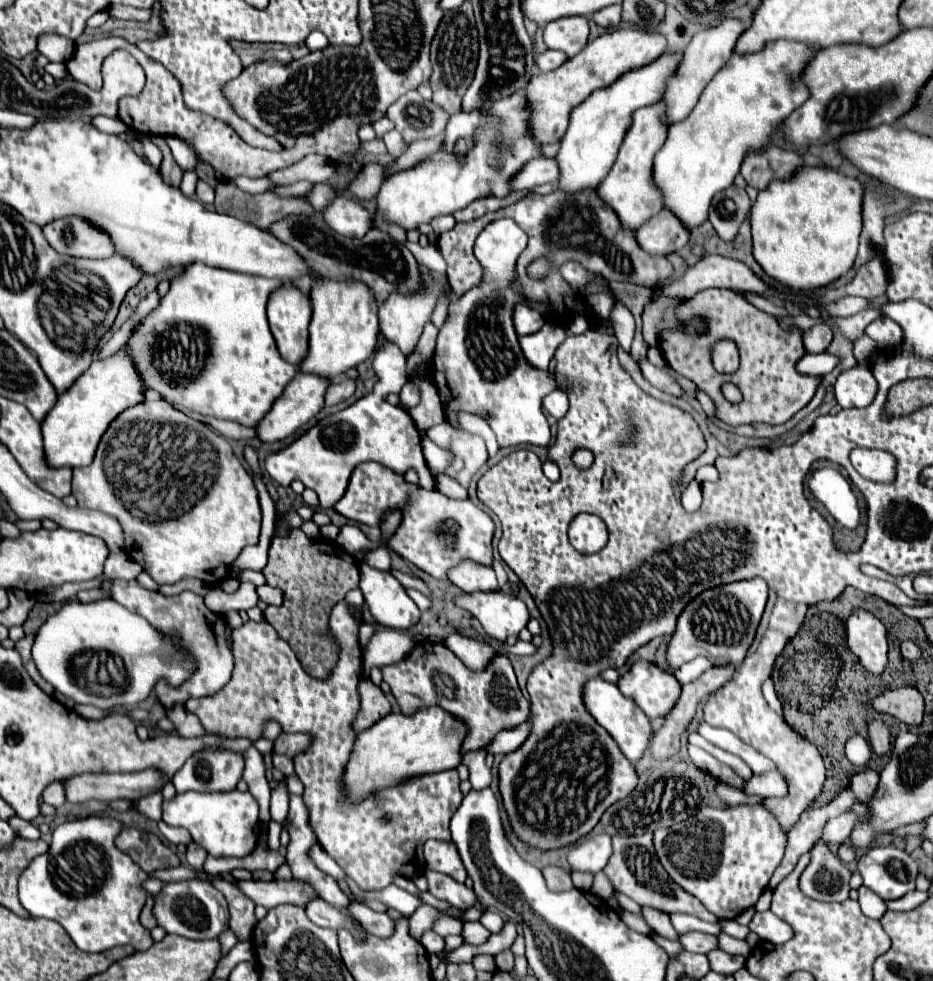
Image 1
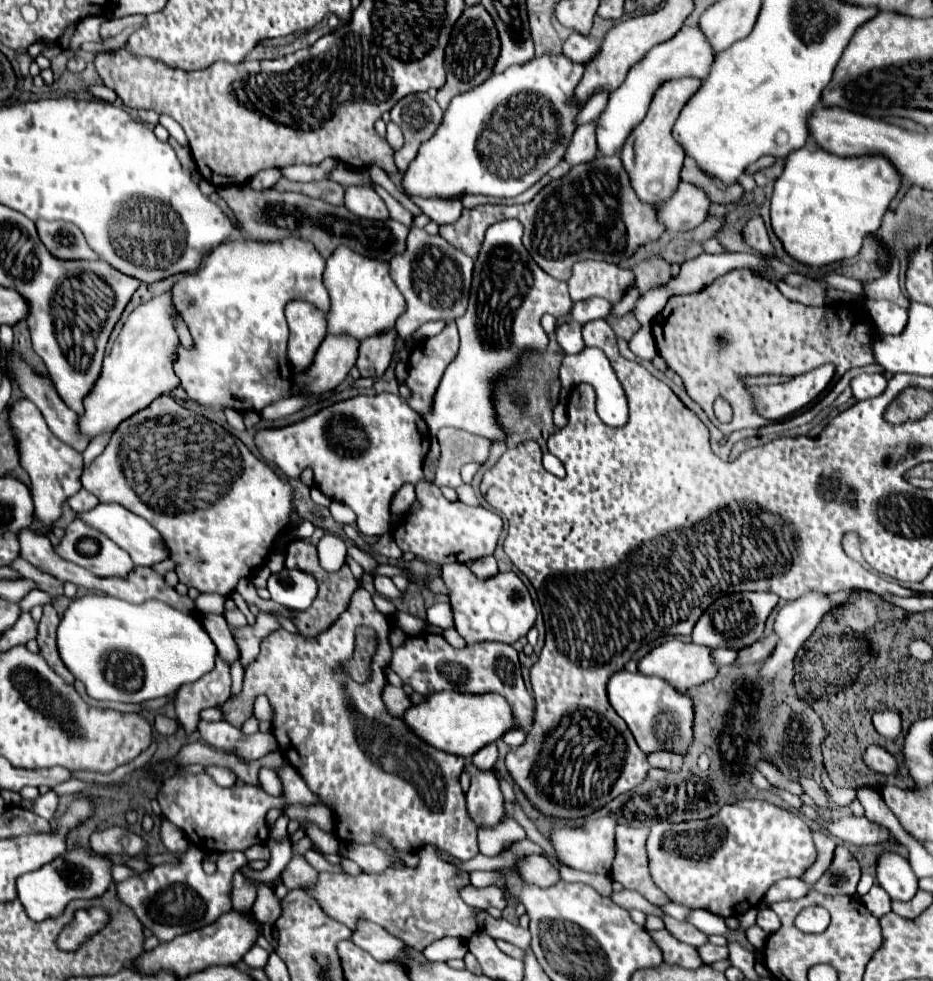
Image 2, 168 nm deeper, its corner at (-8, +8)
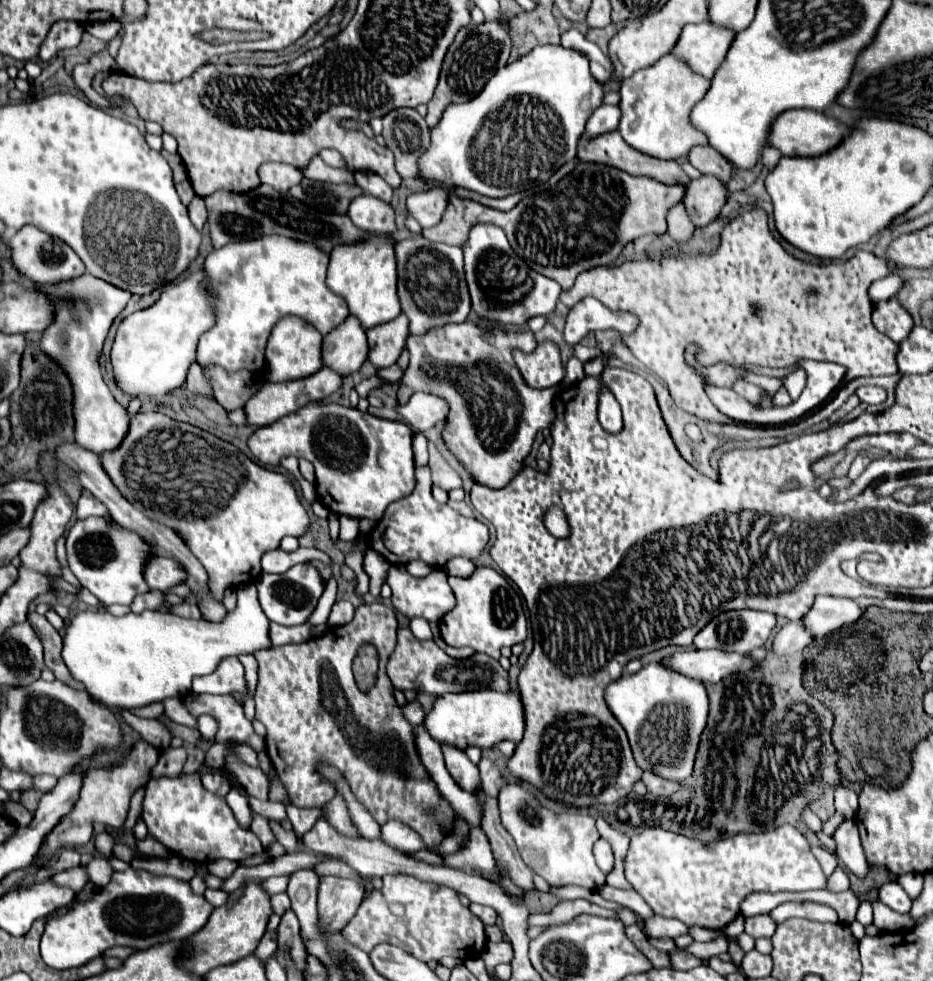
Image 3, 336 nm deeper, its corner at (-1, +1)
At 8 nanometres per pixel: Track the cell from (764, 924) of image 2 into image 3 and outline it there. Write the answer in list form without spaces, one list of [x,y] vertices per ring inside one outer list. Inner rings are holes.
[[[766,914],[746,918],[746,934],[750,934],[752,938],[770,938],[774,930],[776,930],[776,924]]]

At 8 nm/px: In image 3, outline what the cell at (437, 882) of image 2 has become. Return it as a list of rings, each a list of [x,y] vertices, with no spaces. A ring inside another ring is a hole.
[[[388,874],[382,876],[382,888],[380,890],[372,890],[370,894],[366,894],[356,910],[356,914],[352,916],[350,924],[346,924],[342,928],[342,936],[358,946],[364,952],[370,952],[370,948],[374,948],[374,944],[378,942],[388,942],[394,944],[406,952],[410,952],[414,958],[430,962],[430,960],[442,960],[444,956],[456,956],[456,958],[478,958],[486,946],[486,936],[484,936],[484,924],[482,920],[478,920],[474,914],[470,914],[470,910],[460,902],[458,894],[448,888],[448,886],[438,886],[434,882],[422,882],[416,880],[414,876],[408,874]]]

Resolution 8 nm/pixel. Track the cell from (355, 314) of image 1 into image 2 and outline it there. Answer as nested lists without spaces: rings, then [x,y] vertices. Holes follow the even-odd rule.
[[[335,249],[327,259],[327,269],[323,275],[325,287],[331,295],[331,311],[327,313],[327,331],[349,333],[355,339],[365,339],[375,333],[383,333],[391,329],[397,317],[405,311],[405,299],[399,293],[397,285],[389,275],[389,263],[373,261],[369,257],[361,257],[351,249]]]

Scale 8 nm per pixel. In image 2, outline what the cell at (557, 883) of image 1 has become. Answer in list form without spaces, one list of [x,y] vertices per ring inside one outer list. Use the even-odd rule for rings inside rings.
[[[525,855],[523,859],[519,859],[517,873],[523,879],[523,883],[533,883],[543,889],[551,887],[559,881],[559,873],[541,855]]]

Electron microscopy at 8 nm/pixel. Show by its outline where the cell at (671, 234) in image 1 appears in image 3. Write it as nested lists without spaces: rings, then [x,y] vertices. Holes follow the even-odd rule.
[[[702,176],[698,180],[692,180],[686,186],[682,204],[686,206],[694,226],[706,226],[720,214],[720,208],[724,206],[726,196],[728,196],[728,190],[718,178]]]

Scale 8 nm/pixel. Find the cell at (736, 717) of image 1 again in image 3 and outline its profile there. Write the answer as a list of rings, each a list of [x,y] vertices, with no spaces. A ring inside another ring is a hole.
[[[816,596],[812,608],[804,614],[802,624],[814,636],[826,636],[838,630],[844,624],[856,622],[864,614],[862,608],[856,606],[850,598],[834,598],[834,596]]]

